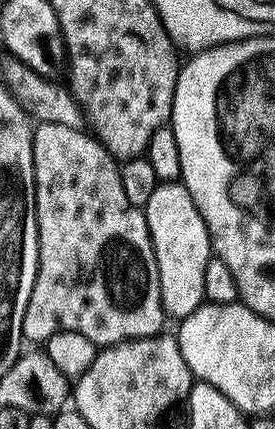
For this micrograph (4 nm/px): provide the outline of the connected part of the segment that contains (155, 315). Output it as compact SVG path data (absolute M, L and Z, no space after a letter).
M40 123L33 130L33 178L35 179L35 203L37 204L37 274L31 287L31 299L27 299L27 311L23 315L23 337L26 342L44 343L59 331L79 331L87 335L98 347L118 345L121 341L136 341L138 337L156 337L167 322L165 308L161 306L161 280L157 270L157 256L153 253L153 241L149 238L149 224L142 206L131 203L123 191L123 179L118 162L84 128L63 127L59 123Z

